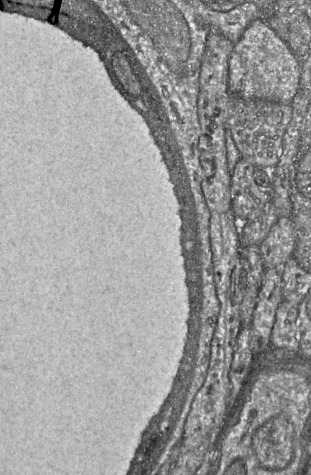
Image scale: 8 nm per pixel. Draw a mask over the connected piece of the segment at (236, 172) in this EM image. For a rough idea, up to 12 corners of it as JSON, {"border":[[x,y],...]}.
{"border":[[242,157],[231,174],[232,208],[238,220],[259,216],[270,190],[255,181]]}

